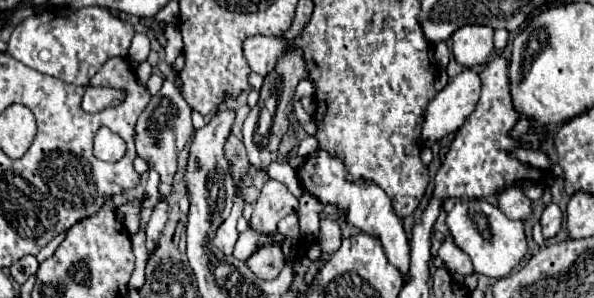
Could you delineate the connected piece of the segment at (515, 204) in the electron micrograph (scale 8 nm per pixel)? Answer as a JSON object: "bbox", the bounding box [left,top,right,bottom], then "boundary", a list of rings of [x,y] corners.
{"bbox":[498,188,534,220],"boundary":[[[510,188],[506,192],[502,192],[498,196],[500,200],[500,210],[512,218],[512,220],[530,220],[530,216],[534,214],[534,206],[532,206],[532,200],[520,190],[520,188]]]}

